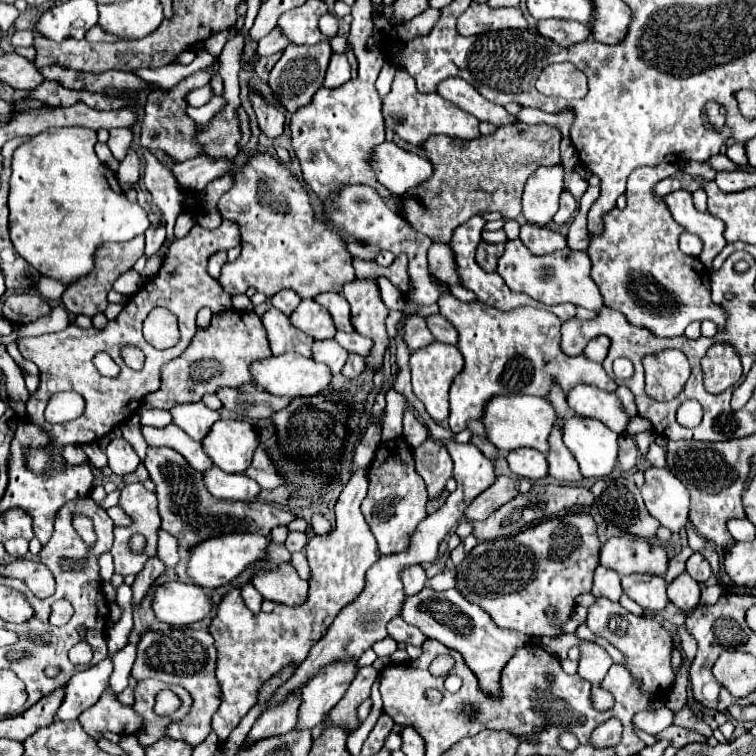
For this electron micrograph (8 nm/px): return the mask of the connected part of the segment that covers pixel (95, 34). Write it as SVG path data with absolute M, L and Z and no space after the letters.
M92 26L88 32L86 32L86 40L88 42L114 42L118 38L110 38L110 34L102 32L100 26Z

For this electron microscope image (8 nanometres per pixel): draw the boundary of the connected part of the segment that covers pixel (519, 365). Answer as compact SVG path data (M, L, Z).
M452 294L438 300L440 314L458 330L458 350L464 356L464 370L454 378L449 390L448 424L456 434L467 428L469 420L478 420L484 402L496 394L532 394L546 396L552 382L558 382L568 394L570 386L586 382L606 392L616 390L616 382L604 372L602 364L580 356L566 356L560 350L560 320L548 310L518 308L510 312L494 310L482 302L460 302Z

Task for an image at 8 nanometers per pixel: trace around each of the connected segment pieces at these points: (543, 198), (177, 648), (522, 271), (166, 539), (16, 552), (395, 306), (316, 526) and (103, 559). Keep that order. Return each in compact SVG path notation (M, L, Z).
M564 166L538 168L526 182L522 194L522 214L530 224L548 226L558 210L564 188Z
M172 628L172 630L148 630L140 636L136 652L136 662L132 668L132 678L142 682L146 678L156 678L166 684L184 686L192 696L190 712L178 720L170 722L166 728L166 736L174 740L186 740L196 746L210 734L210 720L214 710L218 708L218 682L214 678L214 638L208 630L194 628Z
M508 240L506 250L498 260L498 274L504 278L506 286L512 292L524 292L532 296L534 300L540 300L548 306L558 302L572 302L576 306L584 306L588 310L600 310L602 298L598 292L596 282L590 278L590 258L586 252L576 252L570 248L546 254L546 256L534 256L522 242Z
M158 530L158 547L157 554L158 558L166 564L166 568L172 568L176 566L178 562L178 540L172 538L172 534L168 534L166 530Z
M16 538L16 540L10 540L4 544L4 548L8 550L8 554L16 556L16 558L24 558L26 552L28 552L28 540L22 540L22 538Z
M378 276L374 278L378 282L378 288L380 288L380 298L382 302L390 308L390 310L400 310L402 312L402 292L384 276Z
M312 516L312 522L310 522L310 528L316 532L316 534L328 534L332 530L330 522L324 518L324 516Z
M110 552L100 554L100 558L98 558L98 566L100 566L100 576L102 576L102 580L104 580L104 582L108 582L108 580L112 578L112 574L114 574L112 554L110 554Z

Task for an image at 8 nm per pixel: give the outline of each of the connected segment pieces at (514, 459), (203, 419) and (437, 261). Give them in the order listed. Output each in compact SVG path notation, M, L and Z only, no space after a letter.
M518 448L508 452L506 456L508 466L514 474L528 478L528 480L538 480L548 474L548 462L546 456L534 448Z
M188 402L188 404L178 404L170 410L172 422L180 426L192 440L202 440L210 426L220 418L216 410L206 408L202 402Z
M432 244L428 252L428 262L430 262L430 272L438 280L446 282L448 286L460 286L460 278L454 264L454 252L450 250L448 244Z

